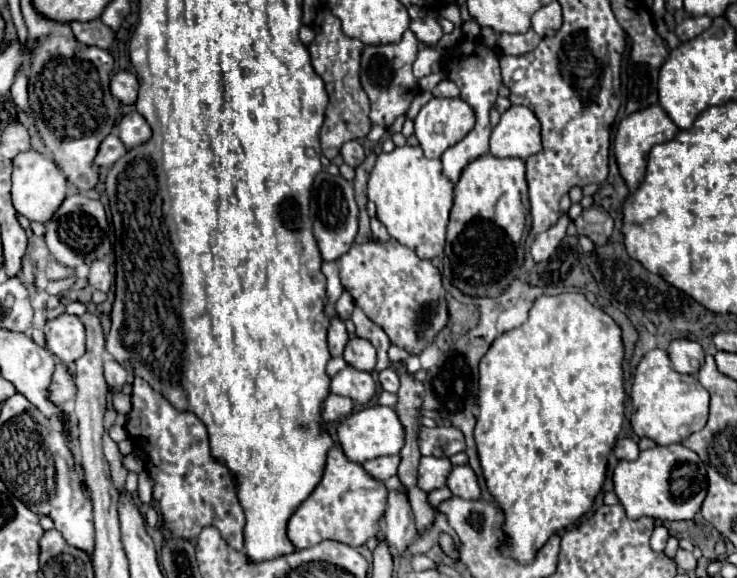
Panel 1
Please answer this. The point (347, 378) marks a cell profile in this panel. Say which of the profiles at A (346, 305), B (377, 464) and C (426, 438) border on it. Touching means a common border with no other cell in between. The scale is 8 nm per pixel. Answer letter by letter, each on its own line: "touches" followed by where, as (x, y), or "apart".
A: apart
B: apart
C: apart

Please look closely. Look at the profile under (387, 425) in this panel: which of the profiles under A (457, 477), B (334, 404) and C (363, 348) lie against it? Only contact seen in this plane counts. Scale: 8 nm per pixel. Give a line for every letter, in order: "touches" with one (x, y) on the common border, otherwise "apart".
A: apart
B: touches (344, 418)
C: apart

